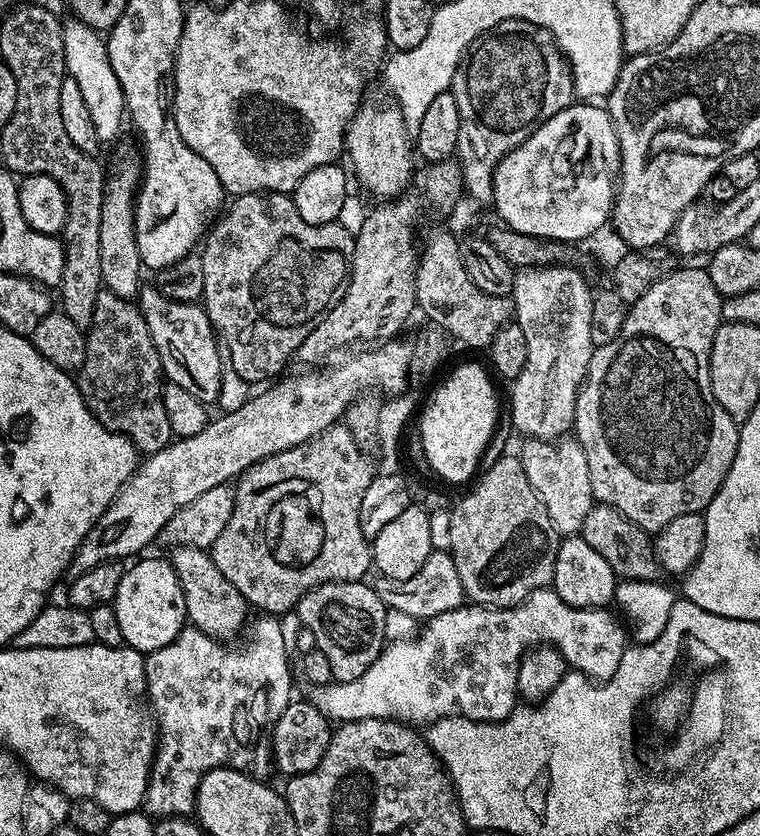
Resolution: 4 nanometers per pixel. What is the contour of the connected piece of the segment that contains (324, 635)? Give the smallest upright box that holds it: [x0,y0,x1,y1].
[295,580,384,683]

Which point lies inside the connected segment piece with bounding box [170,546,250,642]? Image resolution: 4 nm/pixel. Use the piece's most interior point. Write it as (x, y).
(214, 606)

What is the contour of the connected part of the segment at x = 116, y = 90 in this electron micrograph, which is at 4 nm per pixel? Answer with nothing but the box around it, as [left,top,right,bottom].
[63,18,126,142]

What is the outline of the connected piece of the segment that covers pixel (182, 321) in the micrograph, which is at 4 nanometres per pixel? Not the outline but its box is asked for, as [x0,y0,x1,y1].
[138,286,226,405]

